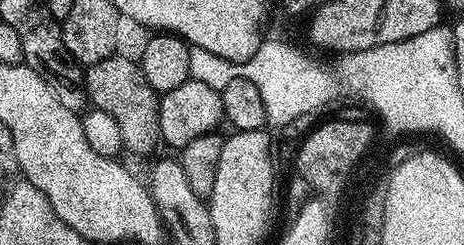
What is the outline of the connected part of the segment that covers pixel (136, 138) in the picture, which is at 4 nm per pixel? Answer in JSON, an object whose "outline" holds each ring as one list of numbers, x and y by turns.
{"outline":[[115,53,87,66,84,90,89,102,110,115,121,128,123,145,129,154,148,155,161,146,160,97,146,82,135,58]]}

